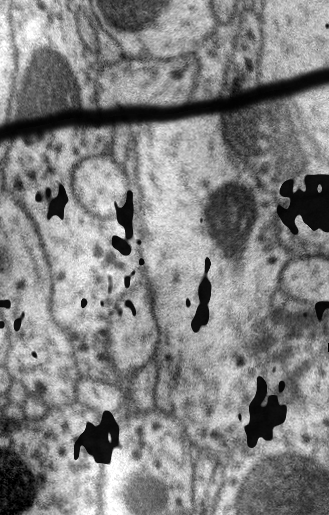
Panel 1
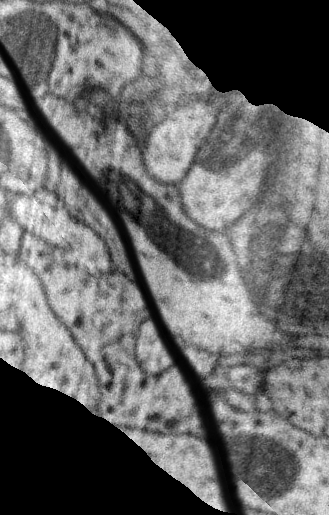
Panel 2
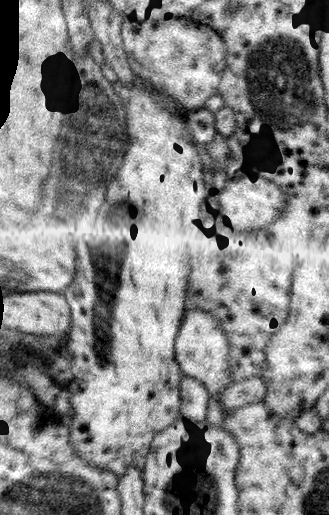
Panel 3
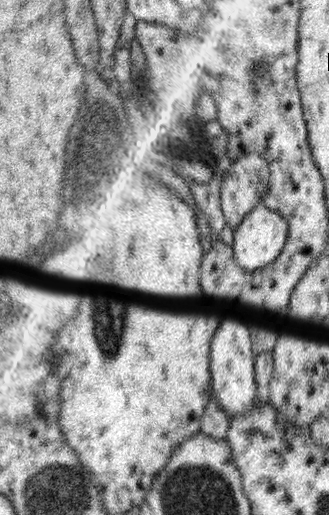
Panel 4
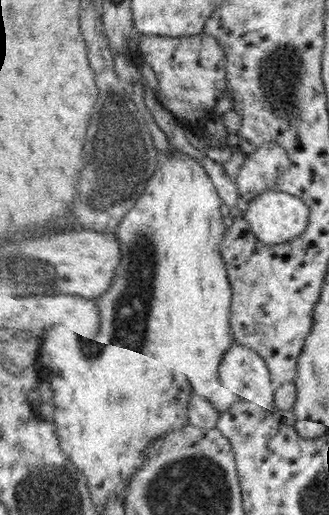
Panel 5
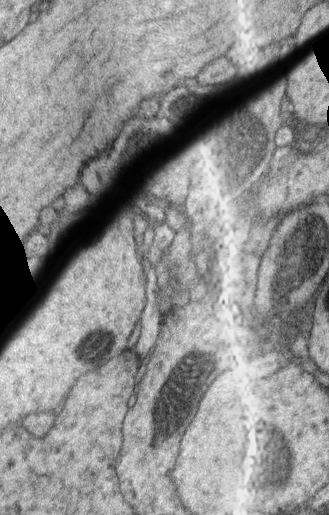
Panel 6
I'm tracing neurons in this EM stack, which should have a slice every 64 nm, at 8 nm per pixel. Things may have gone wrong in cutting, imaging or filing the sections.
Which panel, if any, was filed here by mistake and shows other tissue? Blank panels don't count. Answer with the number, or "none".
6

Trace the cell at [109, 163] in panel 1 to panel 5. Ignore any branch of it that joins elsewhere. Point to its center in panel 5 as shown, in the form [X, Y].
[275, 218]

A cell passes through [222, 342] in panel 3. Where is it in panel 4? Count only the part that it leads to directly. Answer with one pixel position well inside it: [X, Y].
[231, 359]

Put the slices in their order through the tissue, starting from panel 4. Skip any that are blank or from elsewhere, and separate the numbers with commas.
4, 5, 2, 3, 1

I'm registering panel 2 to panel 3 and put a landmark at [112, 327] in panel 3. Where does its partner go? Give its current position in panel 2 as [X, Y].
[134, 212]

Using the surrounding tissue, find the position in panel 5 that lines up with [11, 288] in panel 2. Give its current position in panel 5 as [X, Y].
[316, 373]

